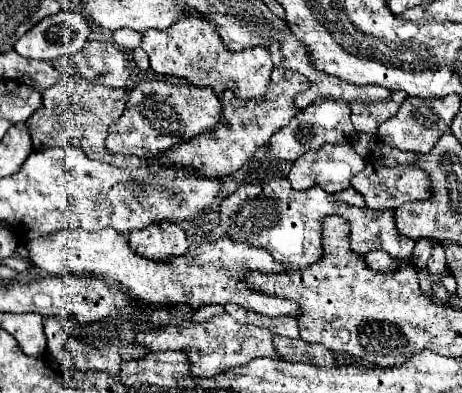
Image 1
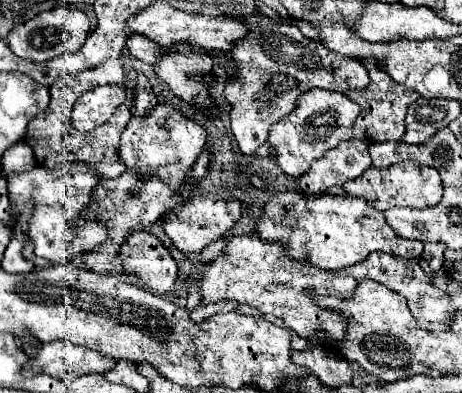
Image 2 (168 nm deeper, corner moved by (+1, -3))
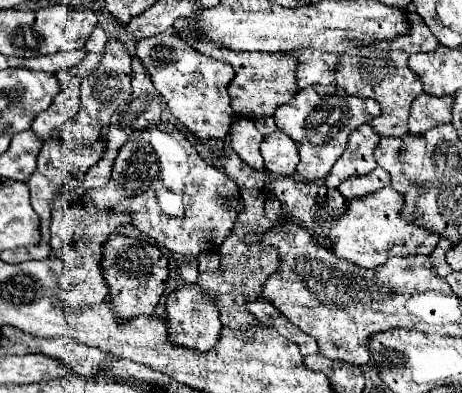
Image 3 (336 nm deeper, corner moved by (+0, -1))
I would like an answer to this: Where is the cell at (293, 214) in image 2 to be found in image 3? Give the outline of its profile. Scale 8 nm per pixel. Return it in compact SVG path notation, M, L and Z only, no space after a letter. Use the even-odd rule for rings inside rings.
M384 187L376 193L348 201L348 207L344 209L344 213L334 215L332 221L328 223L328 229L326 225L322 225L322 231L320 231L320 221L316 221L316 235L328 241L330 251L336 257L348 259L364 269L372 269L384 263L388 257L396 257L396 255L398 257L430 255L438 243L438 237L406 223L400 217L402 207L404 207L404 195L400 195L398 191L392 191L392 187Z

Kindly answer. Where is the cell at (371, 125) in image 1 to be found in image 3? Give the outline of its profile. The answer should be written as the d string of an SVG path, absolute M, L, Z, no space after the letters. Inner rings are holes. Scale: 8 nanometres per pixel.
M412 13L412 31L408 35L384 43L370 43L368 47L356 47L356 51L346 51L340 55L336 83L350 95L368 97L380 103L382 113L368 121L380 137L404 137L408 135L408 115L412 101L422 93L420 79L408 69L408 57L418 51L434 51L436 47L436 37L430 33L420 15Z

